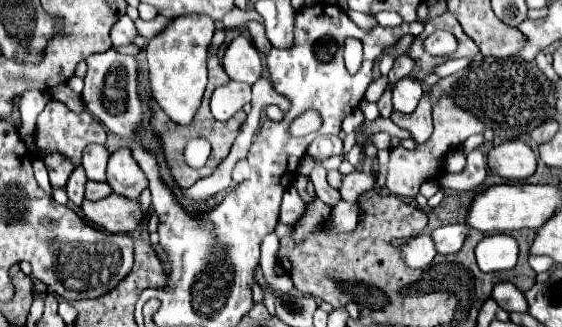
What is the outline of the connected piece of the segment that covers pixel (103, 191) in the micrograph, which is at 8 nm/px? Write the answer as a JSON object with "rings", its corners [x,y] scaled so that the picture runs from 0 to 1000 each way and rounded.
{"rings":[[[157,554],[153,560],[153,609],[160,609],[160,615],[185,609],[196,590],[199,590],[199,578],[192,572],[192,560],[171,560],[171,554]]]}

